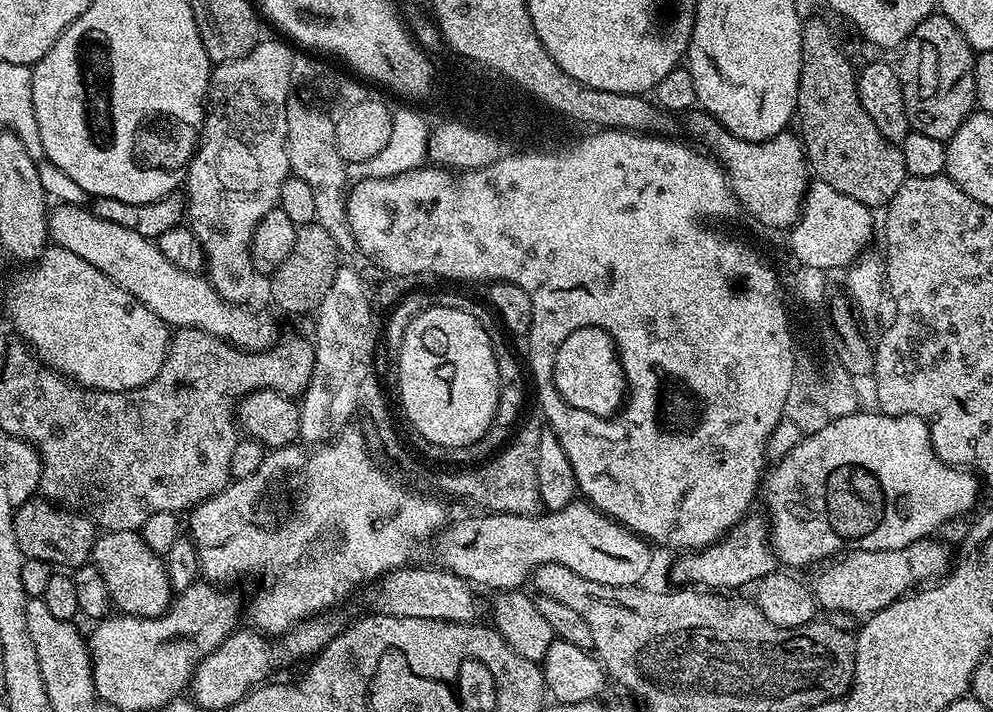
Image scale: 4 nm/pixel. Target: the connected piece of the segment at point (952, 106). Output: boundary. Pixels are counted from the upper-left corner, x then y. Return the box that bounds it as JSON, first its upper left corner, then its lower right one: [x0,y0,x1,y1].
[898,14,977,142]

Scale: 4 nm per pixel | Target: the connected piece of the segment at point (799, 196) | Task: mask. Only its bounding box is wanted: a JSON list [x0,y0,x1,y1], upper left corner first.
[687,110,810,229]

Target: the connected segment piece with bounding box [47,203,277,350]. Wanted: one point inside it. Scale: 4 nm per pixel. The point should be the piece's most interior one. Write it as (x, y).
(182, 299)

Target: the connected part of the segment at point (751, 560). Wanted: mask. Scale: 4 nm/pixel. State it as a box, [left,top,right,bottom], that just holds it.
[672,514,778,590]

